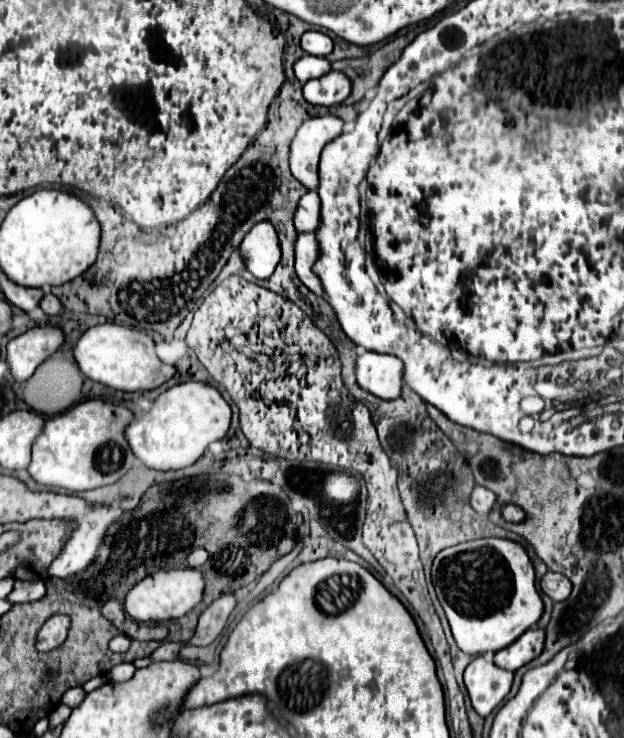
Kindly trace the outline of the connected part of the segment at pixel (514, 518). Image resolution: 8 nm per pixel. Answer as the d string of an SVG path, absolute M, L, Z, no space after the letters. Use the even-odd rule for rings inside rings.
M508 504L502 508L502 516L504 520L508 522L524 522L526 520L526 512L520 508L520 506L514 506L514 504Z

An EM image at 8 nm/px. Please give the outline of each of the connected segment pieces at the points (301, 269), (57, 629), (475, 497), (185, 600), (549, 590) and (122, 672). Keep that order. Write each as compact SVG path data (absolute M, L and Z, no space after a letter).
M298 234L298 240L296 240L296 274L308 290L312 290L316 296L324 298L324 288L320 284L320 278L312 272L312 264L316 262L316 256L320 256L316 236L314 234Z
M56 616L56 618L50 618L38 632L38 642L36 642L36 648L40 652L48 652L48 650L54 650L58 648L66 636L68 636L68 628L70 628L70 620L68 616Z
M476 486L474 492L472 492L472 498L470 498L470 504L478 514L486 516L486 514L490 514L490 510L496 504L496 494L486 490L484 486Z
M160 568L134 584L134 588L126 594L124 610L136 622L165 622L182 618L186 612L190 612L202 600L202 594L204 576L196 568Z
M548 572L548 574L542 578L540 586L542 586L542 592L548 594L554 602L566 600L566 598L570 596L570 592L572 592L572 582L570 582L566 576L556 574L556 572Z
M118 664L114 666L108 674L106 674L106 680L112 680L112 682L126 682L134 676L134 664Z

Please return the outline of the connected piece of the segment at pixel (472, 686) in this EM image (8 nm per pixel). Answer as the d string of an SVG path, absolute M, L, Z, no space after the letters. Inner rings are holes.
M478 656L464 670L464 684L474 710L486 718L510 692L512 672L498 668L484 656Z

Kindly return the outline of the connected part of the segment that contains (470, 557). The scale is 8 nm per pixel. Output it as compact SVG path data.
M480 538L464 544L456 544L440 552L432 564L432 582L438 594L438 600L448 616L454 640L460 650L468 654L486 654L498 652L510 646L524 630L534 626L542 612L544 604L536 590L534 564L522 544L504 540L504 538Z

